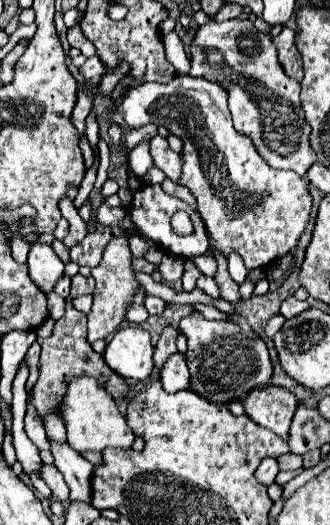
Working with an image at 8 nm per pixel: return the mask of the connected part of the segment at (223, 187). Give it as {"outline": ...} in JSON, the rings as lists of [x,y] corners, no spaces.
{"outline":[[[175,75],[175,79],[167,85],[147,83],[131,89],[131,93],[127,93],[127,97],[121,101],[121,111],[129,127],[155,123],[157,127],[167,127],[171,135],[177,135],[183,141],[183,167],[177,183],[185,185],[197,201],[197,211],[207,227],[209,237],[207,255],[215,255],[215,251],[219,251],[221,255],[229,257],[229,253],[235,251],[243,257],[247,269],[265,269],[297,245],[307,227],[313,203],[307,183],[293,171],[269,167],[253,147],[251,139],[233,129],[231,113],[227,109],[227,93],[221,85],[189,75]]]}

